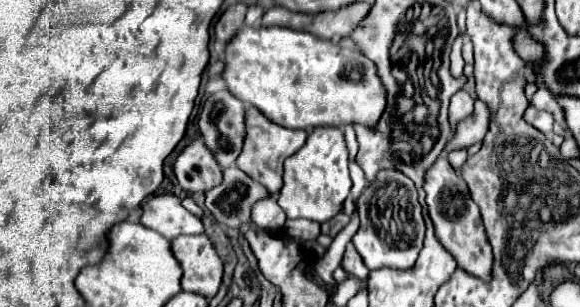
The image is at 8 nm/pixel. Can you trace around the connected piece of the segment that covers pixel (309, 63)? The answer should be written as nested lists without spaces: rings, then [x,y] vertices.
[[[281,26],[271,28],[241,28],[239,34],[225,48],[227,68],[223,78],[235,98],[245,104],[257,106],[269,120],[285,128],[317,128],[317,126],[353,126],[363,124],[367,128],[375,128],[383,110],[387,106],[387,92],[379,82],[375,64],[365,58],[357,48],[341,48],[339,62],[339,44],[331,40],[317,38],[307,32],[287,30]]]

